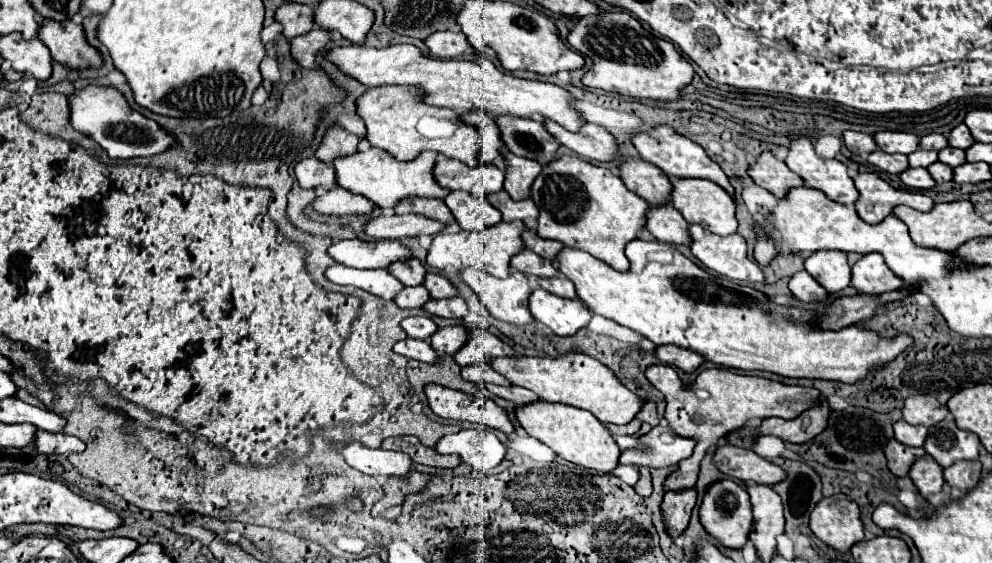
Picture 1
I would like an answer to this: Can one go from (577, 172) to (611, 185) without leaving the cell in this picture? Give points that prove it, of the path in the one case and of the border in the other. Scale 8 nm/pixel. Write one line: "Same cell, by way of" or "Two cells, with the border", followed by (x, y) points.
Same cell, by way of (596, 188)

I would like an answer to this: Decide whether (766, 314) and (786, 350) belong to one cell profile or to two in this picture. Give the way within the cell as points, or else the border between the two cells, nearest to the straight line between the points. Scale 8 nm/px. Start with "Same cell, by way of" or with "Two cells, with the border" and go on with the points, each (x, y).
Same cell, by way of (769, 334)

